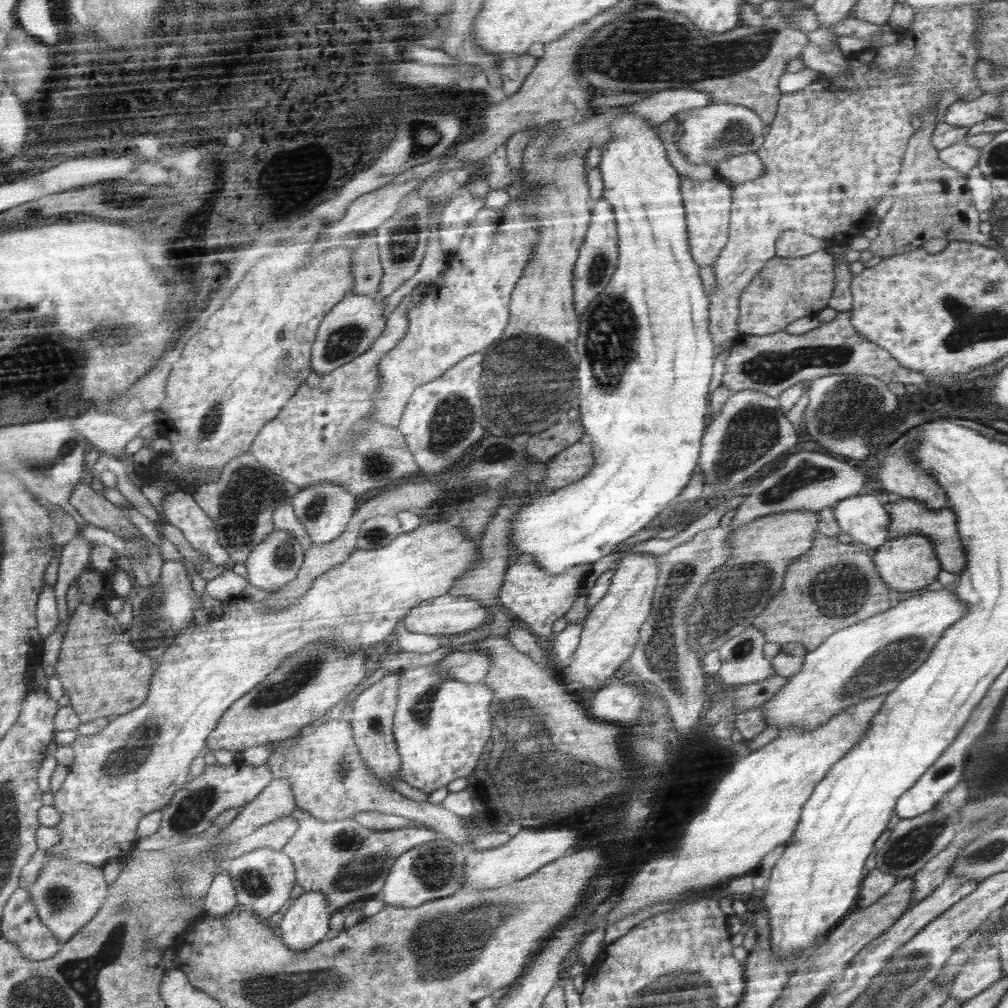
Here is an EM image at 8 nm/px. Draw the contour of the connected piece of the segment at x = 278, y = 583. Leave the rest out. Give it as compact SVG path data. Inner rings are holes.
M273 530L244 562L247 580L262 590L277 591L294 582L306 562L306 553L284 530Z

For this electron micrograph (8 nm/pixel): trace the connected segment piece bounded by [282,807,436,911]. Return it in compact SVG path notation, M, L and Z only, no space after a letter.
M296 807L292 811L292 817L298 821L298 830L289 838L283 850L296 865L296 876L299 885L305 892L322 892L328 900L331 910L341 910L342 907L367 897L378 896L385 880L398 856L420 846L426 842L436 840L436 831L424 825L413 827L400 827L386 830L372 830L363 827L354 818L345 818L338 821L322 821L312 816L308 811Z

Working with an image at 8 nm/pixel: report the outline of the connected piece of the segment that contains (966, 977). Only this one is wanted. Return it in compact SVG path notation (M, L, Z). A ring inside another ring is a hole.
M992 946L980 950L973 958L968 959L959 976L950 986L950 995L958 1002L970 1000L992 986L1000 978L1000 973L1002 973L1002 962L998 948Z

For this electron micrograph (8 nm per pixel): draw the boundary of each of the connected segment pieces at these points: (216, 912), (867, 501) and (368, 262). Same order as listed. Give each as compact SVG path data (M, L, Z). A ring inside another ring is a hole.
M228 865L216 875L216 882L212 883L212 890L206 900L206 912L215 917L230 915L236 908L236 885Z
M872 494L839 500L832 508L841 532L869 547L882 547L891 539L887 531L891 515L884 509L883 500Z
M376 232L366 236L356 244L356 254L352 254L352 272L355 273L355 288L348 292L349 296L374 296L380 290L384 269L379 260L379 243ZM372 237L372 240L367 238Z

